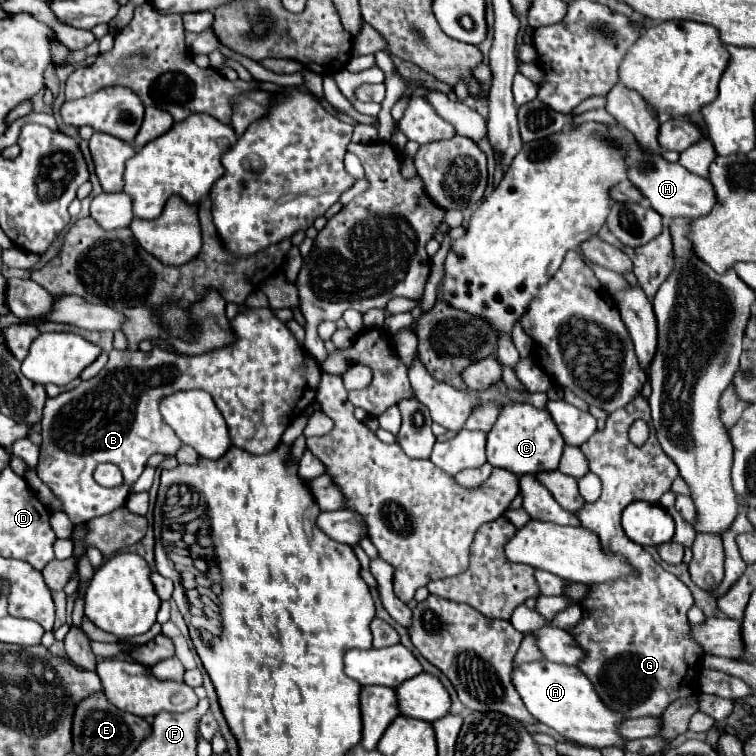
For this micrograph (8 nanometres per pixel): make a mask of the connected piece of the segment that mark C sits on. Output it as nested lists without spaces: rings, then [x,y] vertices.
[[[508,404],[498,416],[494,428],[486,434],[486,458],[494,468],[504,468],[516,476],[540,474],[556,470],[562,458],[564,440],[554,420],[546,410],[538,410],[532,404]]]

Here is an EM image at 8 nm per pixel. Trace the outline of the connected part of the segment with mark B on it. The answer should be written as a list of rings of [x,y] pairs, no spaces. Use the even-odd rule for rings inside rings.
[[[250,308],[238,314],[232,320],[232,328],[238,340],[230,346],[220,350],[212,350],[202,356],[174,356],[160,348],[152,348],[150,354],[140,350],[126,352],[126,350],[112,350],[108,356],[108,364],[100,370],[98,376],[92,380],[80,382],[74,390],[62,392],[56,398],[46,400],[44,418],[42,418],[42,446],[40,446],[40,460],[36,472],[40,480],[62,500],[64,512],[72,520],[72,524],[90,522],[96,516],[108,514],[120,506],[124,506],[128,498],[130,486],[138,480],[144,472],[148,458],[152,454],[176,454],[182,442],[176,438],[174,430],[162,420],[160,416],[160,400],[176,392],[176,384],[180,382],[180,390],[206,390],[218,410],[222,412],[230,438],[234,446],[248,450],[250,454],[268,454],[272,452],[288,428],[288,424],[298,418],[316,398],[316,390],[320,384],[320,366],[316,360],[296,342],[290,328],[276,318],[270,308]],[[102,462],[116,464],[124,474],[124,484],[118,488],[102,488],[94,482],[92,474],[94,468]]]

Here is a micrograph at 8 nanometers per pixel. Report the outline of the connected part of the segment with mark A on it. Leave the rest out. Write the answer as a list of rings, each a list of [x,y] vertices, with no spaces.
[[[548,660],[524,662],[512,670],[512,684],[520,694],[526,710],[542,724],[550,726],[558,734],[592,748],[618,746],[624,748],[624,740],[618,736],[618,724],[622,714],[610,710],[596,694],[592,682],[576,668],[568,664],[556,664]]]

